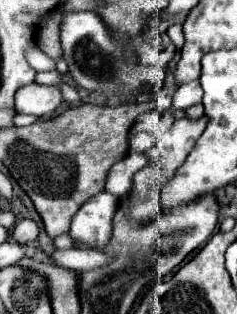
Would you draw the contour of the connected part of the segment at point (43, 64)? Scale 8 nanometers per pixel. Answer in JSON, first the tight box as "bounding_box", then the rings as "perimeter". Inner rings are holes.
{"bounding_box":[26,43,56,71],"perimeter":[[[36,43],[26,51],[26,61],[28,61],[36,71],[52,71],[52,69],[56,69],[56,63],[54,63],[50,57],[46,57]]]}

